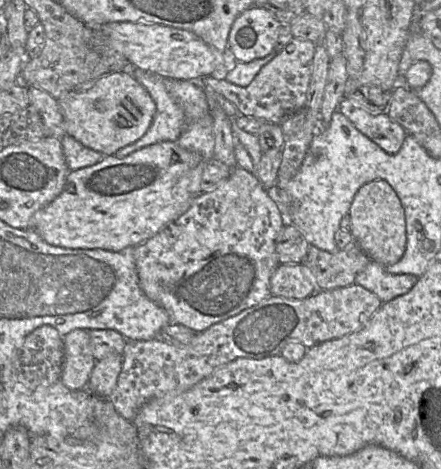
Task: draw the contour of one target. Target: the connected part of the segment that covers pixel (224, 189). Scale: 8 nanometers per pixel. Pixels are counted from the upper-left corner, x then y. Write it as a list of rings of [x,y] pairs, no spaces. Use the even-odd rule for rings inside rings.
[[[235,166],[231,175],[218,187],[195,196],[189,209],[178,219],[166,225],[157,234],[134,247],[134,257],[139,278],[139,285],[145,295],[162,307],[170,318],[170,323],[186,326],[201,333],[213,324],[235,316],[245,309],[251,308],[271,295],[270,279],[280,265],[276,253],[276,240],[285,226],[285,217],[278,204],[268,195],[257,175]]]

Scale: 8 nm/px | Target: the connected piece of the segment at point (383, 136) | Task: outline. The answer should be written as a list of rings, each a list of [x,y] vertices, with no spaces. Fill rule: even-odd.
[[[347,97],[340,102],[338,111],[388,154],[396,154],[407,136],[406,130],[386,113],[373,115],[353,104]]]

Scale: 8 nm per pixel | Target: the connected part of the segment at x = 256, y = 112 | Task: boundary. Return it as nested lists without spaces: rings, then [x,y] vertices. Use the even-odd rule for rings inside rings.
[[[293,37],[281,52],[260,69],[248,86],[242,87],[222,78],[208,76],[203,77],[202,87],[225,97],[241,115],[280,125],[286,117],[305,107],[315,48],[313,42]]]

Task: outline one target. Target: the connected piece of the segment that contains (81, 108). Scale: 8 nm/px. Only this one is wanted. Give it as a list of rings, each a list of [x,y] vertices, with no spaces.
[[[129,71],[110,72],[84,89],[70,92],[58,100],[65,134],[104,156],[138,141],[149,129],[156,105],[148,91]]]

